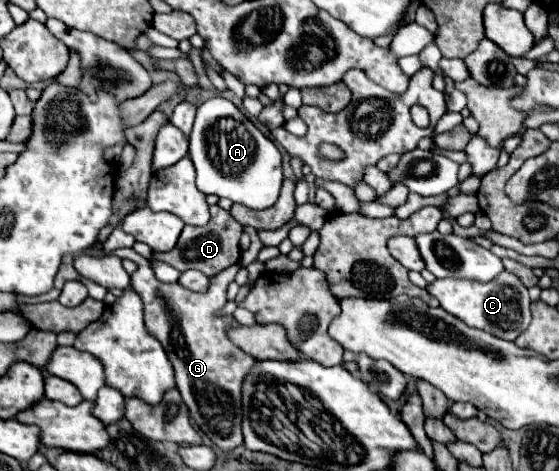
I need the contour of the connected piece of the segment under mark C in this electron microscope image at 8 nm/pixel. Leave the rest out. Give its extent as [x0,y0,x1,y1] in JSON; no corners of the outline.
[426,270,530,340]

